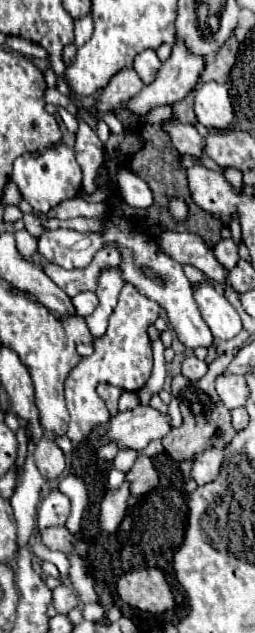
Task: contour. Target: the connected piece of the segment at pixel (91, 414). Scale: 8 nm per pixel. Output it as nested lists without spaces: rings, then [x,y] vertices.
[[[124,284],[118,296],[118,304],[110,314],[106,334],[100,340],[94,340],[94,354],[82,358],[80,364],[72,368],[66,380],[66,404],[70,412],[70,424],[66,436],[72,442],[84,440],[92,428],[110,420],[105,403],[99,403],[96,384],[108,382],[114,386],[122,386],[122,390],[130,392],[138,392],[146,386],[152,372],[152,346],[150,346],[148,326],[156,322],[158,312],[160,306],[154,300],[138,294],[138,290],[132,284]]]

